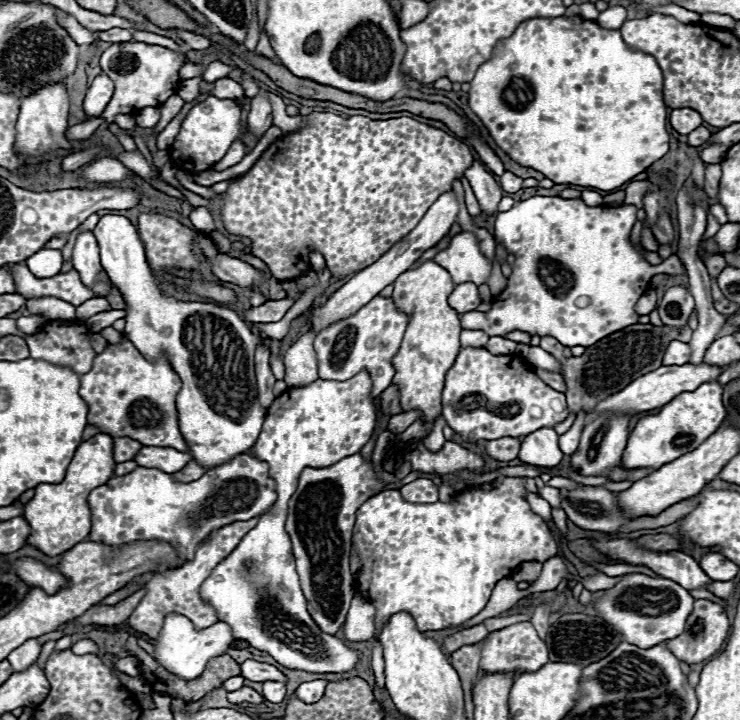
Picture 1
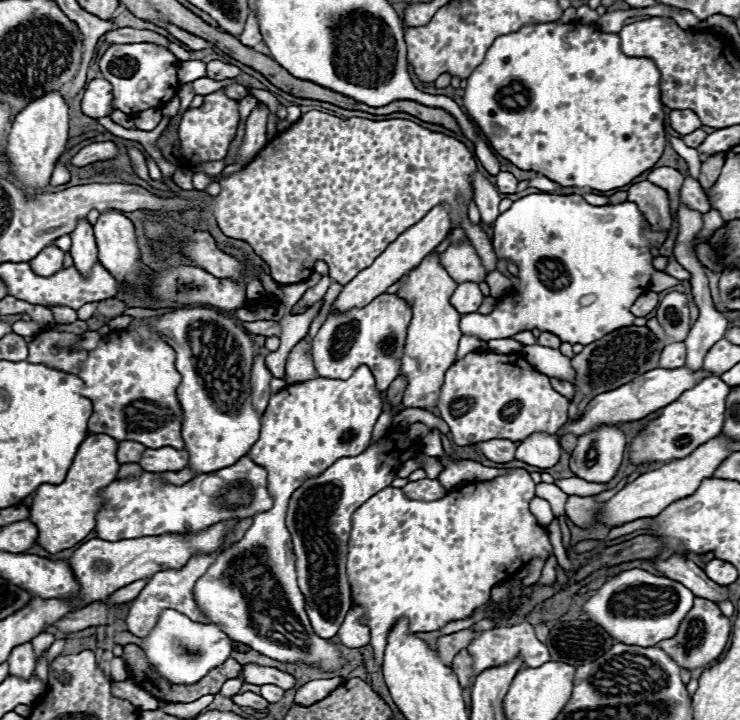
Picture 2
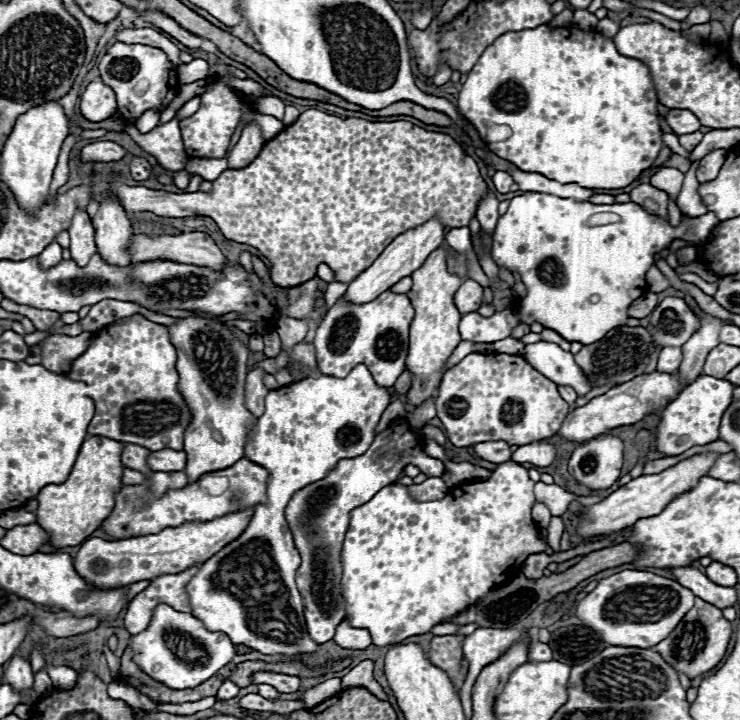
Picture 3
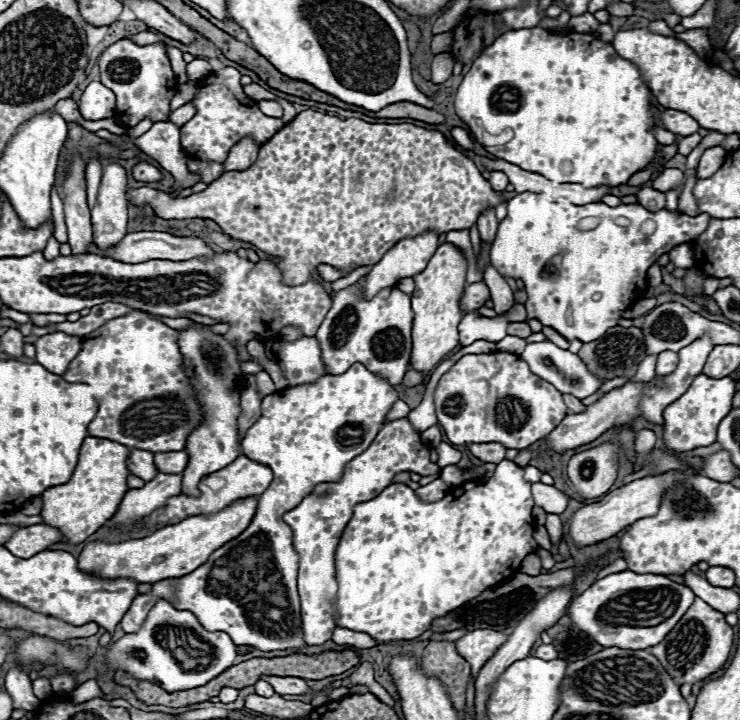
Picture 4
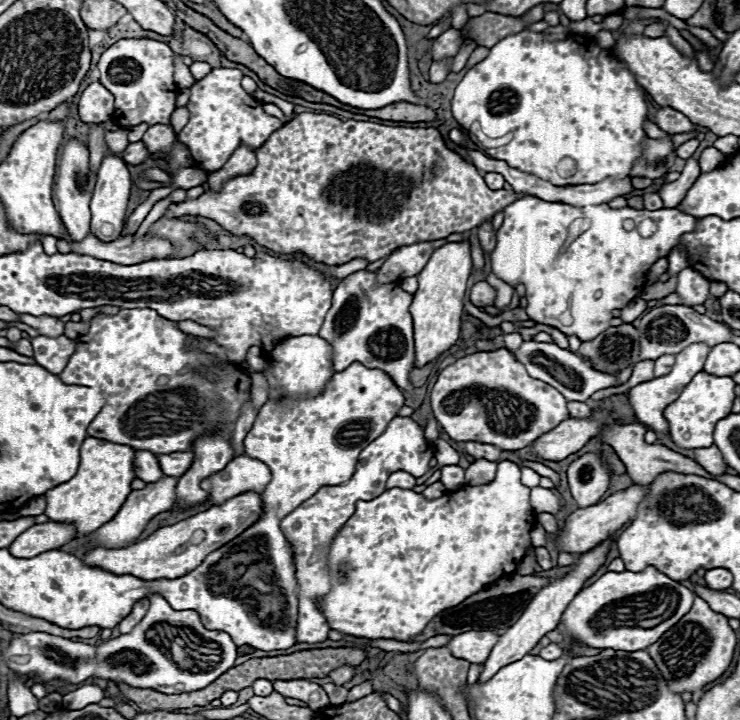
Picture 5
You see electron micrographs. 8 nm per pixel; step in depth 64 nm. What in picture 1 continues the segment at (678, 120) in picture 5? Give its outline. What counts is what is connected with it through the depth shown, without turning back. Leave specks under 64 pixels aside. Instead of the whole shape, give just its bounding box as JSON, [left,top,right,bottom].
[670,108,704,134]

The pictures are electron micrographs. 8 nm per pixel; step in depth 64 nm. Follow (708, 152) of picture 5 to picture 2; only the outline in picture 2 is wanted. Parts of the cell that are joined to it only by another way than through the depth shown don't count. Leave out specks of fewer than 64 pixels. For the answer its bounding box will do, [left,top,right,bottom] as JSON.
[700,152,724,190]

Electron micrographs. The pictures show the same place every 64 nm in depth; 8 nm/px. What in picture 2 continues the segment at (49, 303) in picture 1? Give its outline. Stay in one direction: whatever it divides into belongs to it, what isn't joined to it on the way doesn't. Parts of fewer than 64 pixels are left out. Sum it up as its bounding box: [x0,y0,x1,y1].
[50,306,78,324]

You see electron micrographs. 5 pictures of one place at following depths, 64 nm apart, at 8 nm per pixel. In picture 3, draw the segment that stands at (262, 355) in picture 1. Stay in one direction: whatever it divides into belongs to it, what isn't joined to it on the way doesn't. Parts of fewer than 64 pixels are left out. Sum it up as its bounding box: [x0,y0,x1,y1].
[246,368,268,418]

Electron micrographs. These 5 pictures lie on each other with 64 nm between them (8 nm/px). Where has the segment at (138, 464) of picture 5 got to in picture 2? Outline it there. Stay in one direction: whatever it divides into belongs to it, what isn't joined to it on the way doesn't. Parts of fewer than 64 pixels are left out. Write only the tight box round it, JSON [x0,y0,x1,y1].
[118,442,146,464]

